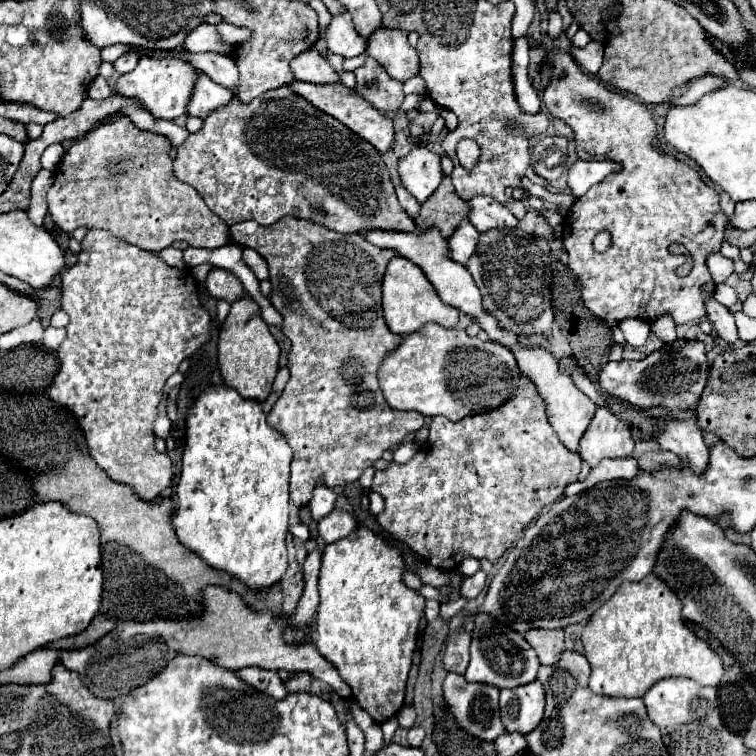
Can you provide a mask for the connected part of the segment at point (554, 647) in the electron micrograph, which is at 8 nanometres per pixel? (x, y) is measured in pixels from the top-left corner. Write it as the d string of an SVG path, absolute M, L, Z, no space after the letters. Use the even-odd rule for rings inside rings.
M530 630L524 634L524 638L538 652L538 658L542 664L552 666L554 662L558 662L560 654L566 650L562 630Z

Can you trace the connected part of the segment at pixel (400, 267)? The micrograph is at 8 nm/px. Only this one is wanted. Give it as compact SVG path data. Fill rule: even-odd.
M396 254L386 266L384 282L382 282L382 308L388 328L400 336L420 330L426 322L436 322L444 328L454 328L458 324L458 310L446 306L436 294L436 288L420 270L420 266L416 266L414 262L406 260L400 254Z

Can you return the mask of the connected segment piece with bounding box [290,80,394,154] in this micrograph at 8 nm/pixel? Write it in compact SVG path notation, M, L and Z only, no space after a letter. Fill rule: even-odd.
M292 82L290 90L298 96L302 96L304 100L308 100L312 106L316 106L318 110L330 114L332 118L340 120L344 126L348 126L352 132L356 132L360 138L364 138L366 142L370 142L380 154L386 154L392 144L394 144L394 128L392 128L392 120L388 120L382 112L378 112L374 106L370 106L368 102L364 102L356 90L346 88L344 84L334 84L334 86L314 86L310 82Z

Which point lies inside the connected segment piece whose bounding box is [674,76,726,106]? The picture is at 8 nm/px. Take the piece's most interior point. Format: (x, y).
(708, 83)

